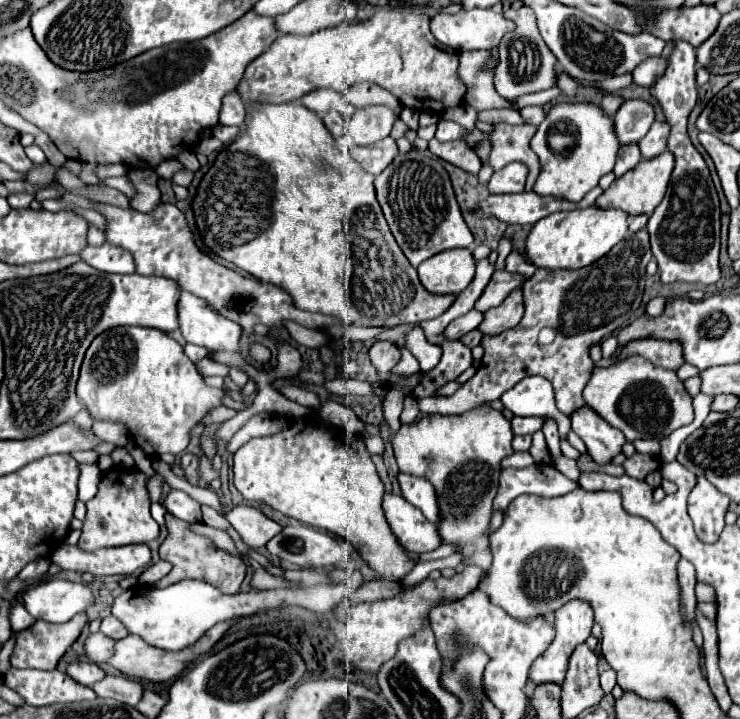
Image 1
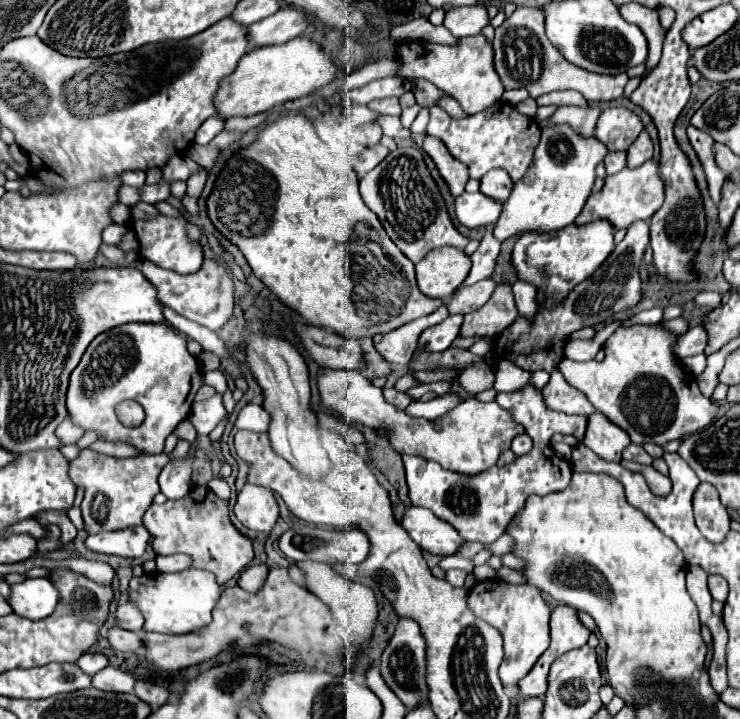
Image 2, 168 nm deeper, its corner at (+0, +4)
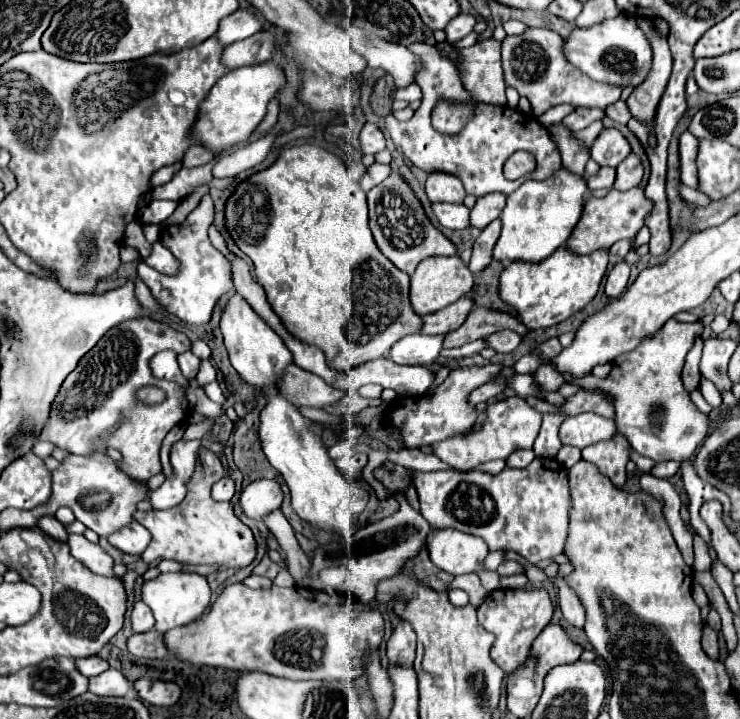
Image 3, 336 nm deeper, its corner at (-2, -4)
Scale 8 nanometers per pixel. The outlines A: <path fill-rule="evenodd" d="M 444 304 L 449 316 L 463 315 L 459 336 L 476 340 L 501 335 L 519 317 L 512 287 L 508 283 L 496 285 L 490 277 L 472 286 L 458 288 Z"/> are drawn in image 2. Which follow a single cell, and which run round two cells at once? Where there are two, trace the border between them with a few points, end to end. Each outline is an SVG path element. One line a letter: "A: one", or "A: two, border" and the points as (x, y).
A: two, border (496, 285), (488, 298), (478, 308), (463, 315)

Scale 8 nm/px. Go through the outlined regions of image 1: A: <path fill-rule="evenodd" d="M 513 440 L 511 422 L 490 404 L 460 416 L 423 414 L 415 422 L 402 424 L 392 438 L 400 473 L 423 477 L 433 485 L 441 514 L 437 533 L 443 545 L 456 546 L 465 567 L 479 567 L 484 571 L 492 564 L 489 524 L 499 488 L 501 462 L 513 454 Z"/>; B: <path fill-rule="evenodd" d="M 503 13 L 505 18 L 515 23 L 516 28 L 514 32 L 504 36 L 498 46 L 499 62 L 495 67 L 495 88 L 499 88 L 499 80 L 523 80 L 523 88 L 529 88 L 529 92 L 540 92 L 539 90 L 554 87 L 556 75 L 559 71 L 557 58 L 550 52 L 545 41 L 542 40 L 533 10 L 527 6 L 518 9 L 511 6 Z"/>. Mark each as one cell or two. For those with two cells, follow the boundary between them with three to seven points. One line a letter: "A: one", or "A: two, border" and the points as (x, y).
A: one
B: one

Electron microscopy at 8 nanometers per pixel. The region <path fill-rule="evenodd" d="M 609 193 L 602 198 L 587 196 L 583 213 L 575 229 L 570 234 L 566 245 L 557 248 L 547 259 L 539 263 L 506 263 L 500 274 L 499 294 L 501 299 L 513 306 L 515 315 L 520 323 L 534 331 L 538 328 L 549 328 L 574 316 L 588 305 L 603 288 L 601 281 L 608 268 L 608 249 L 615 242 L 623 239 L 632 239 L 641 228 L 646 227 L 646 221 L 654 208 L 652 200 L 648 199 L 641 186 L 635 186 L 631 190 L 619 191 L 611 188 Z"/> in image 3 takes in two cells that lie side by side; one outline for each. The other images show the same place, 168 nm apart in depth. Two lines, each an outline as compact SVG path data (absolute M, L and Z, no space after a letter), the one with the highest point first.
M635 186L626 191L611 188L608 192L602 198L587 196L579 223L566 242L567 249L582 255L601 248L609 249L619 240L632 239L641 228L646 227L646 221L651 215L654 203L648 199L641 186Z
M564 245L539 263L506 263L500 274L499 294L513 306L516 317L528 329L547 329L574 316L599 294L609 255L604 248L587 255L577 254Z

